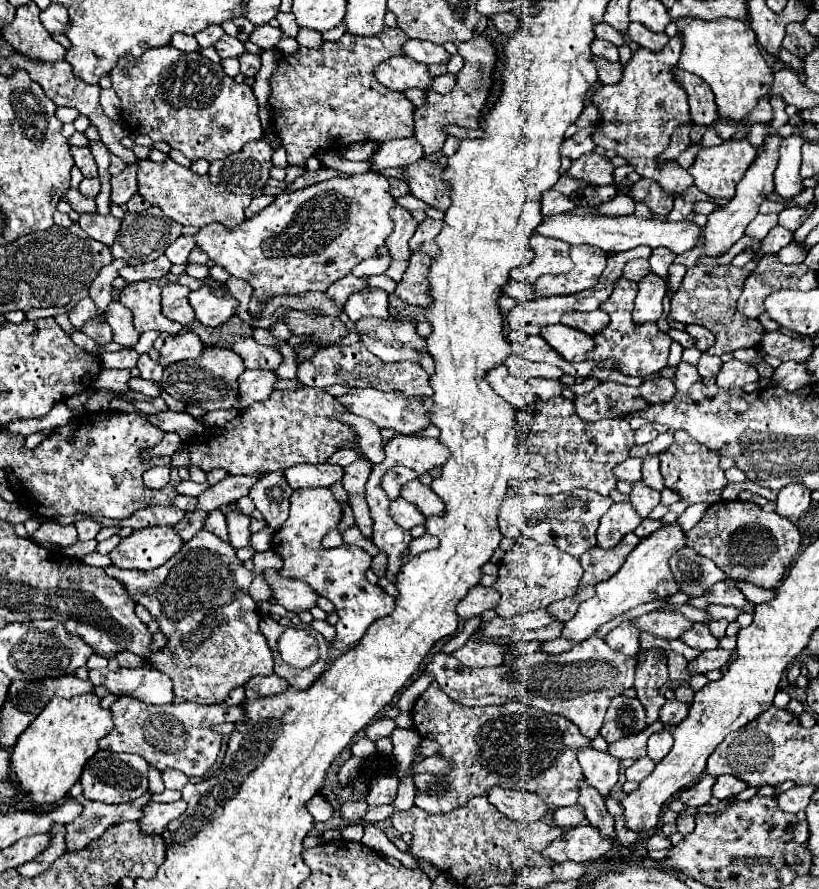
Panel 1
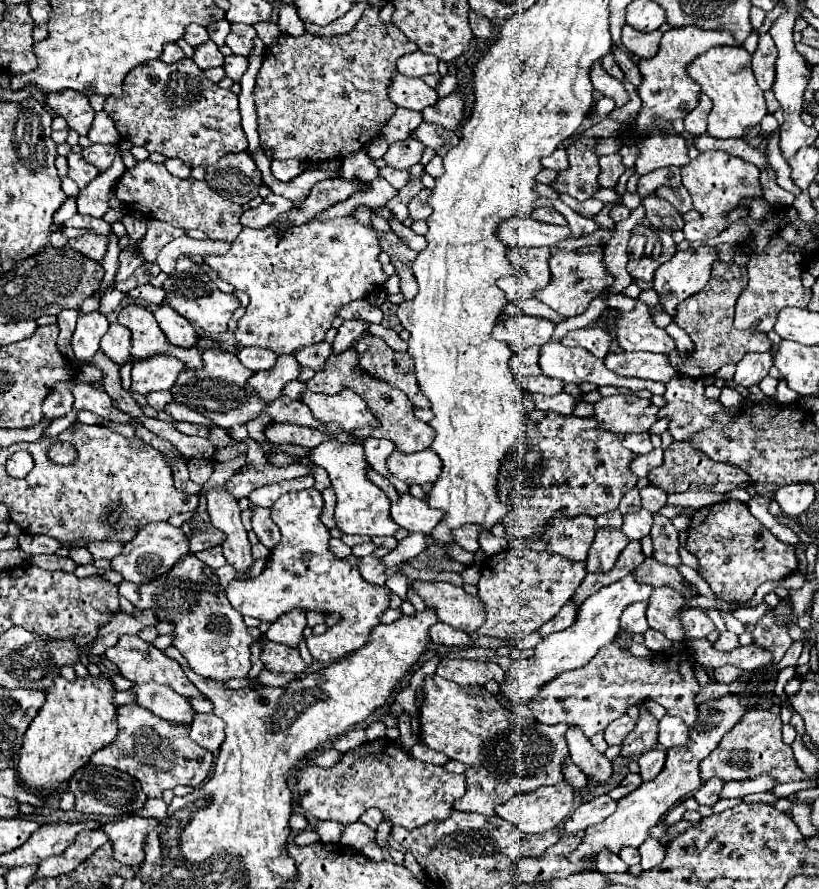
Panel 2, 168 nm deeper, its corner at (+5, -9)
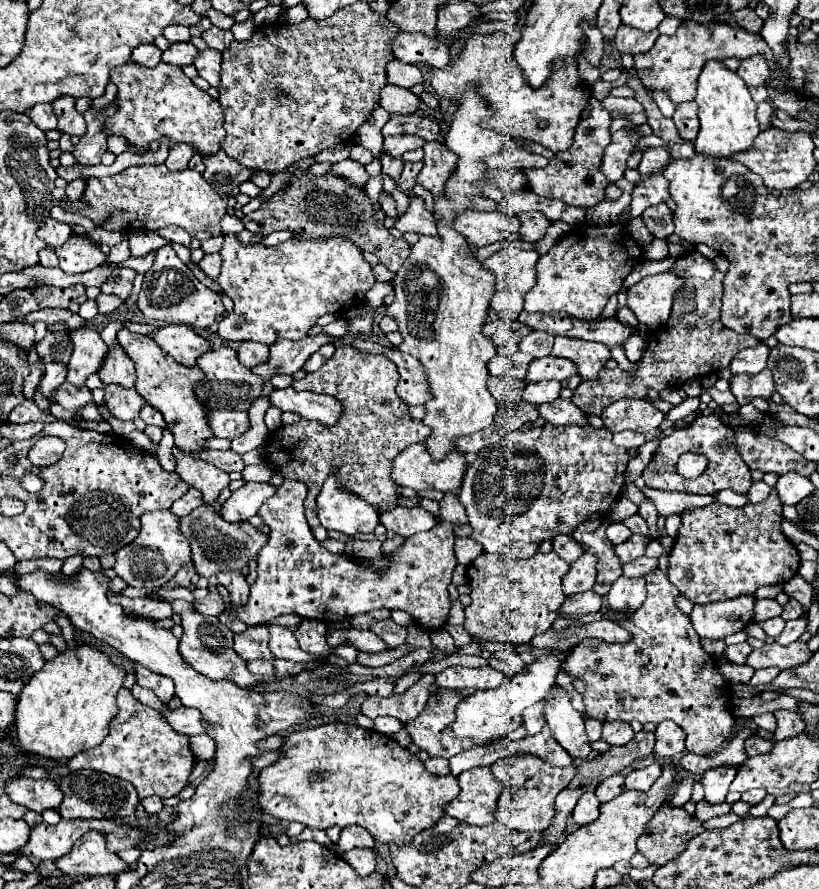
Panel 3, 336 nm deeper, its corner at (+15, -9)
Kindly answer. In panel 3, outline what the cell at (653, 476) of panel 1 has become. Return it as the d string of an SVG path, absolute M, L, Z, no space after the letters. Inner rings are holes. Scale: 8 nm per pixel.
M644 498L644 502L640 504L640 510L638 514L648 520L648 524L652 524L652 534L656 534L656 518L658 518L658 512L656 512L656 506L652 504L650 498Z

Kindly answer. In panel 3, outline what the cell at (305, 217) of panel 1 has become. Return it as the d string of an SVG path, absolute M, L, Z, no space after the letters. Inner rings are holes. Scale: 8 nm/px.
M224 234L224 248L220 250L222 270L216 284L234 300L234 310L230 316L220 320L218 334L230 342L254 340L262 344L276 344L278 340L304 340L308 330L316 326L318 318L324 314L340 314L348 308L358 308L364 294L374 286L376 278L372 266L364 260L362 250L346 238L290 238L278 246L252 244L244 246L236 234Z

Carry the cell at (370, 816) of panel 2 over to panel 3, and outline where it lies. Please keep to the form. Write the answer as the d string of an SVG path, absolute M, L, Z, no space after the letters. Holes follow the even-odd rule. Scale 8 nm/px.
M352 824L352 826L346 826L342 828L342 834L340 834L340 840L338 840L338 848L342 852L350 852L354 848L370 848L376 844L376 840L372 840L372 836L368 836L370 832L358 824Z

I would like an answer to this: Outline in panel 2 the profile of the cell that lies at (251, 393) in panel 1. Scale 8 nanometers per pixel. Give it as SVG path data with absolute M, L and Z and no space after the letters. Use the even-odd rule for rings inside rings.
M278 356L276 364L268 372L256 372L248 384L264 398L264 400L276 400L282 396L282 386L290 380L296 380L302 372L302 366L298 364L296 356Z

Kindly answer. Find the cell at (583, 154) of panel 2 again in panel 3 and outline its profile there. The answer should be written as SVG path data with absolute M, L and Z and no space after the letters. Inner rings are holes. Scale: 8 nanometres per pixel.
M592 98L592 114L586 120L580 120L576 126L574 142L568 150L556 152L556 156L548 162L546 168L528 168L528 188L532 188L540 196L548 198L558 198L564 204L570 206L582 206L582 208L592 208L598 202L604 200L604 190L608 182L600 174L600 160L604 154L604 148L610 144L610 124L612 116L602 108L602 104Z

